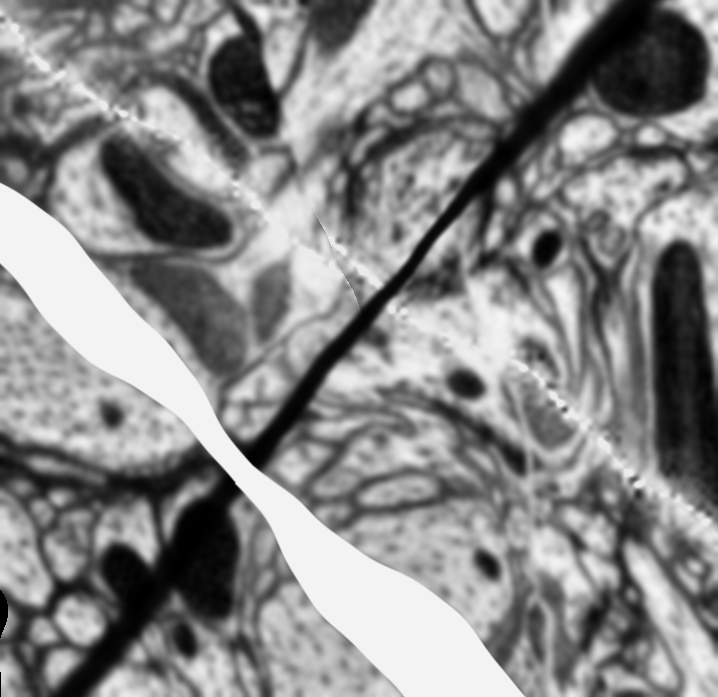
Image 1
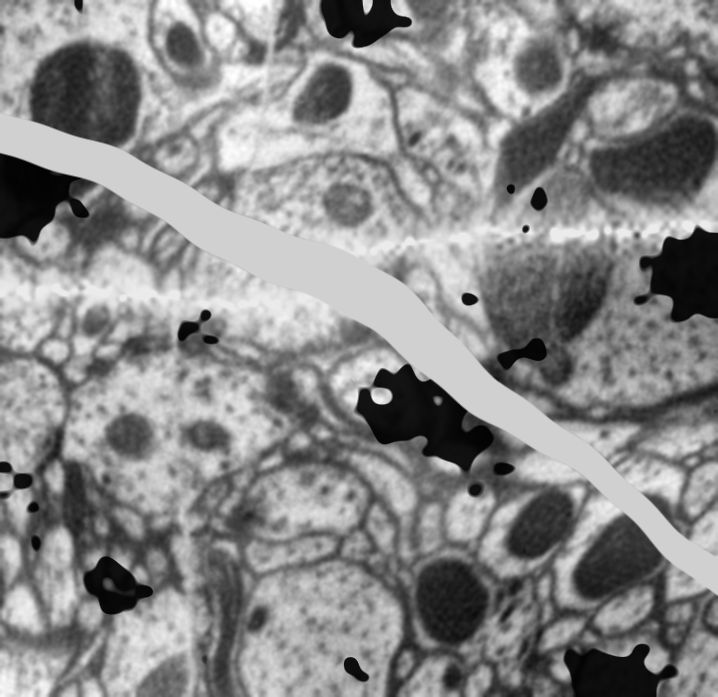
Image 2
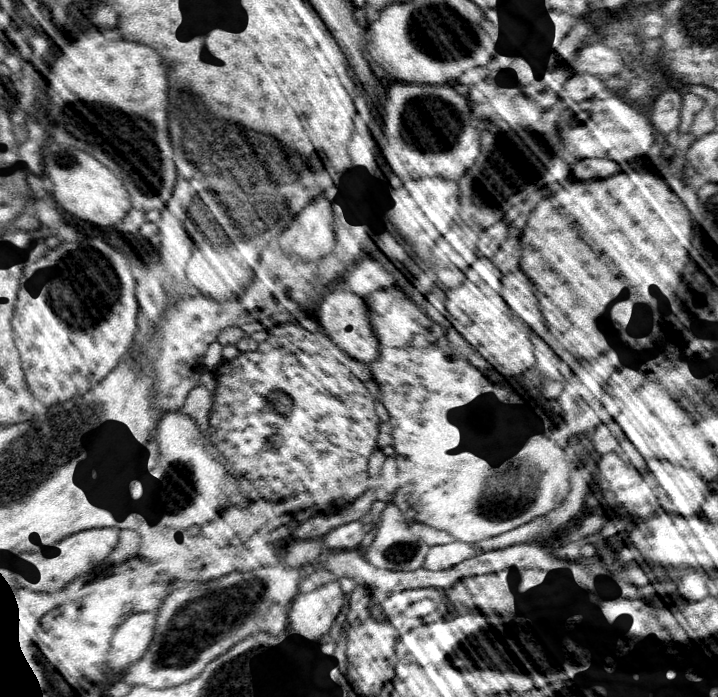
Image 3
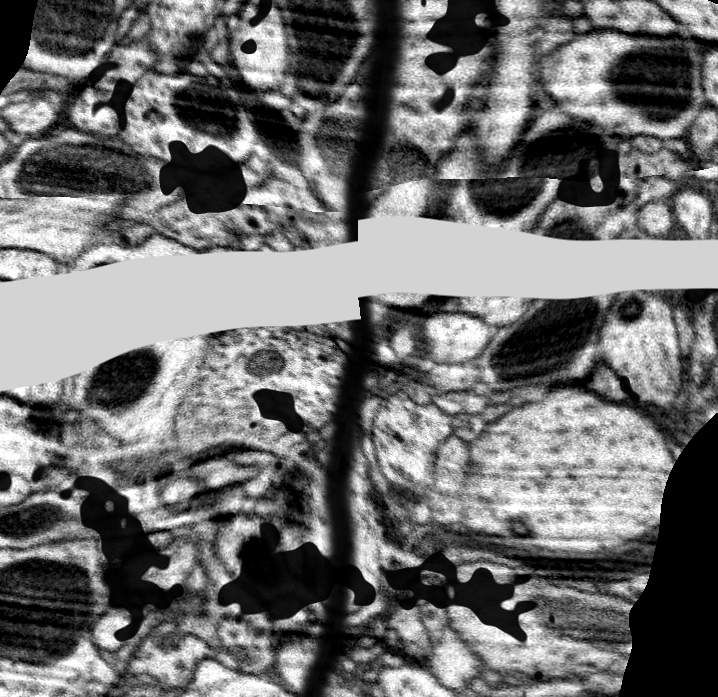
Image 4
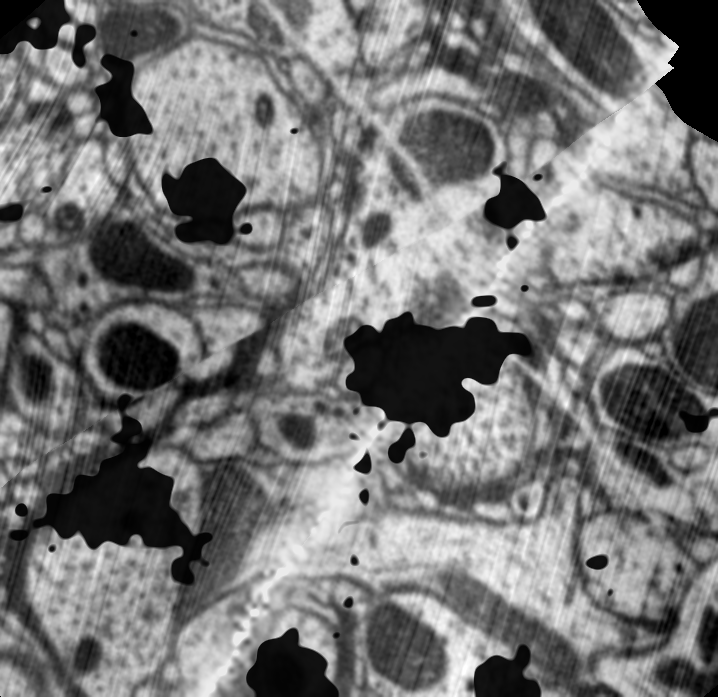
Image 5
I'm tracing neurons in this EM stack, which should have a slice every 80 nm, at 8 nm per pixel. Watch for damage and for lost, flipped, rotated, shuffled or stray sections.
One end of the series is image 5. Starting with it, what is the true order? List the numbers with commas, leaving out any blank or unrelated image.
5, 1, 3, 4, 2

